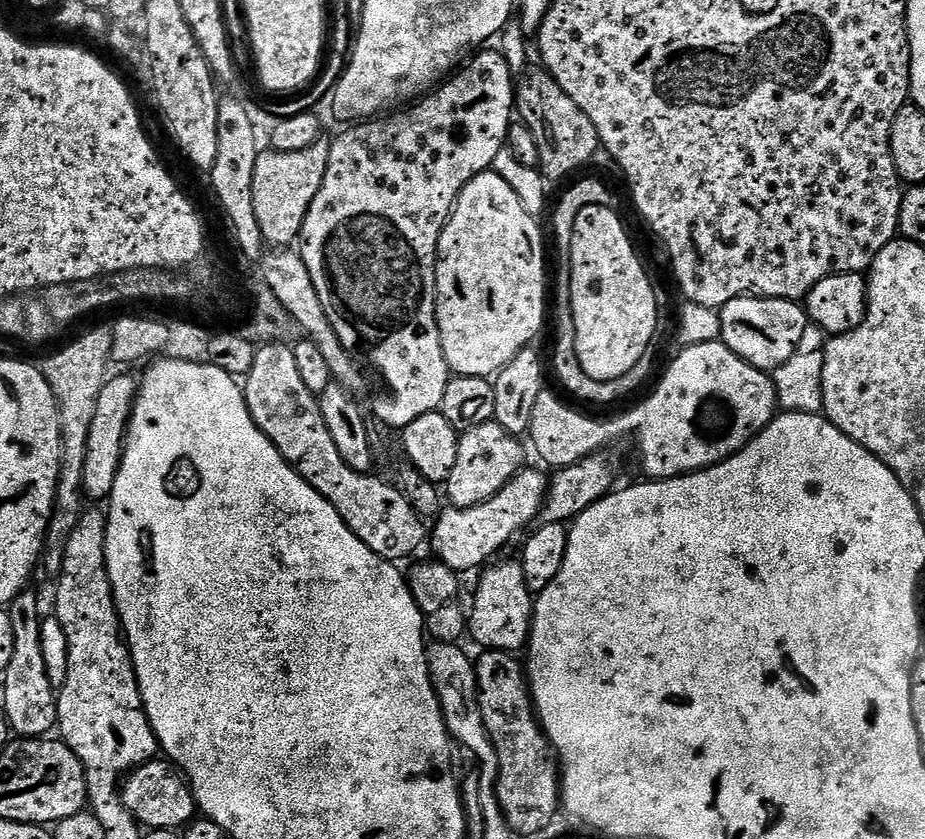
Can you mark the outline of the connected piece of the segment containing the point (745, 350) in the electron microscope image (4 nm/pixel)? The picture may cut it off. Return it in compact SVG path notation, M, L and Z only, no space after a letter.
M740 296L719 309L721 332L719 339L738 358L762 372L771 373L798 346L802 330L810 323L807 311L795 300L769 300L763 296Z

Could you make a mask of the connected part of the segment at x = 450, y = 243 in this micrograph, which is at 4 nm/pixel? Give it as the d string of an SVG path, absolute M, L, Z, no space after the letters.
M491 170L478 174L460 192L456 204L452 208L452 217L442 230L438 250L436 251L436 321L442 338L442 350L449 369L458 376L495 377L524 348L533 343L532 339L544 328L544 236L540 233L537 217L526 214L522 202L518 202L518 194L510 190L503 178Z

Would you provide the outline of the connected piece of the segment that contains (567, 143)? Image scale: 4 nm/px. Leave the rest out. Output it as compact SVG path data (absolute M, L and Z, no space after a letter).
M543 70L525 71L515 85L516 106L515 115L519 123L524 124L534 134L534 142L538 142L538 158L540 159L540 173L545 180L555 182L564 180L567 176L575 177L579 168L584 168L596 152L601 151L598 130L594 130L594 122L582 114L578 102L554 82L554 78Z

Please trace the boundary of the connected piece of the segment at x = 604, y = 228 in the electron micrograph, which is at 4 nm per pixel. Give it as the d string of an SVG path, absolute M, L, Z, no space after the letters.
M586 206L586 210L578 214L578 222L574 222L570 253L572 281L568 284L568 292L572 295L570 311L574 318L578 362L582 362L582 370L586 370L586 374L598 382L617 380L632 372L640 359L649 355L648 347L656 336L656 292L616 211L615 207Z

